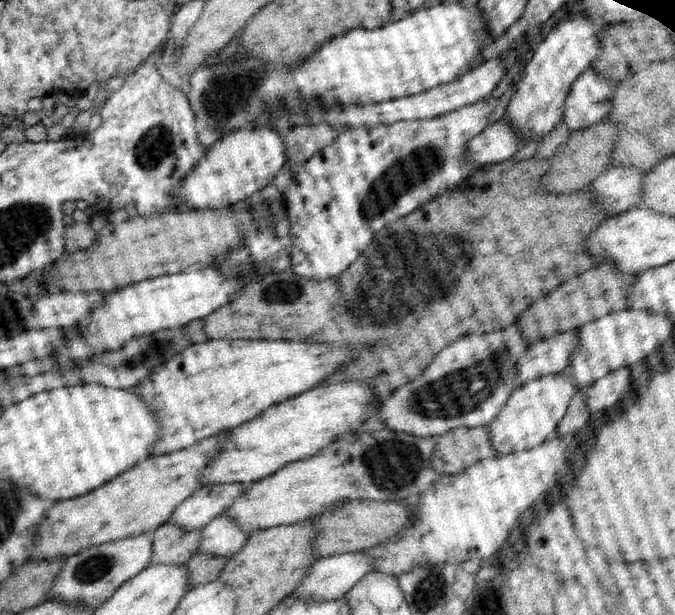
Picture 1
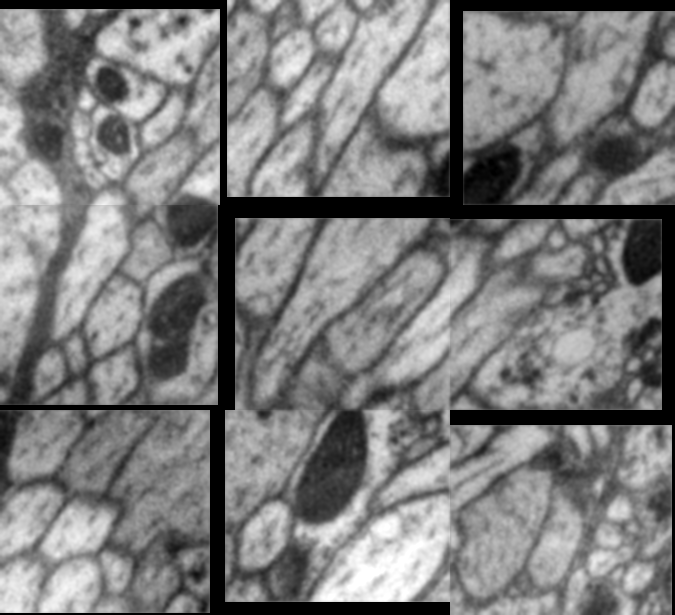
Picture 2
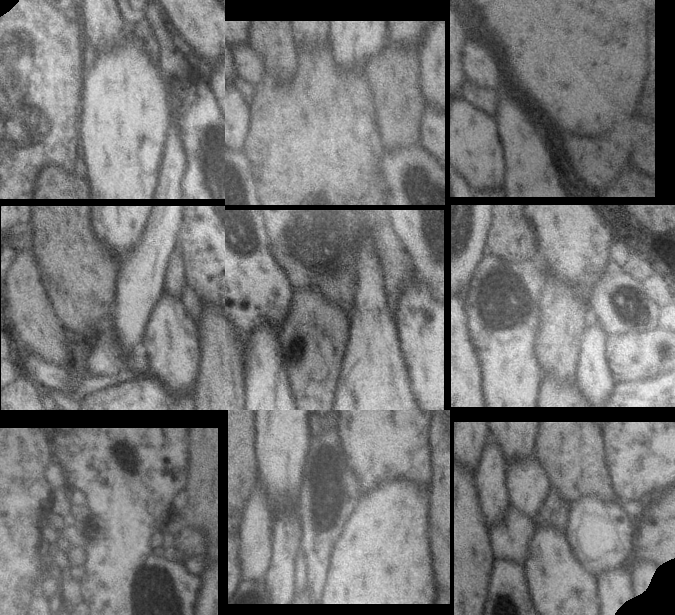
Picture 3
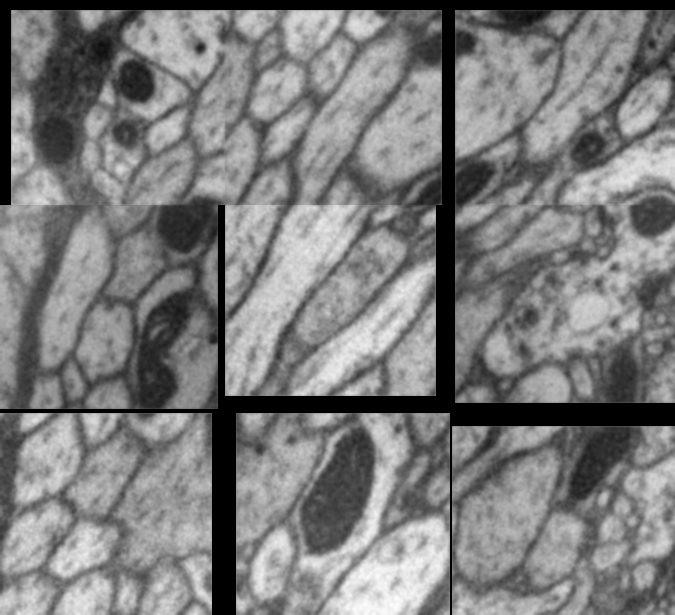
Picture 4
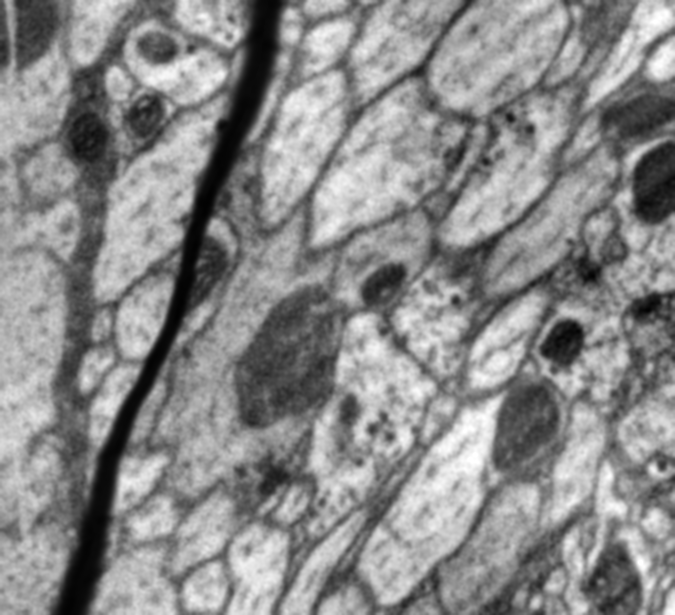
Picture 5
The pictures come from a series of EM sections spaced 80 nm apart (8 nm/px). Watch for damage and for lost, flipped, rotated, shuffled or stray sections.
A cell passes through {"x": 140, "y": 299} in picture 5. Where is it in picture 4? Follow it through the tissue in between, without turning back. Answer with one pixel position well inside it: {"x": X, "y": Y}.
{"x": 109, "y": 338}

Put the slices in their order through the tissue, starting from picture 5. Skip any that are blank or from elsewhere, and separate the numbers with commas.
5, 1, 3, 2, 4

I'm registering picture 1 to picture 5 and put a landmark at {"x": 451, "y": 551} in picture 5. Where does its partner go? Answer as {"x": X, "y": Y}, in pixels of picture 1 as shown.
{"x": 364, "y": 27}

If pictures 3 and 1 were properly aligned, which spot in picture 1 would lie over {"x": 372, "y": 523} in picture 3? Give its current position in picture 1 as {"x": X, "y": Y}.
{"x": 130, "y": 411}

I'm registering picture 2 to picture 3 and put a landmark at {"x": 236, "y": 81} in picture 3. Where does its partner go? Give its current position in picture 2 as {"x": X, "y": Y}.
{"x": 243, "y": 543}

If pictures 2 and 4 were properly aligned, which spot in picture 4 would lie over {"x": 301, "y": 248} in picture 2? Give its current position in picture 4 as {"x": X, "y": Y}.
{"x": 284, "y": 210}

